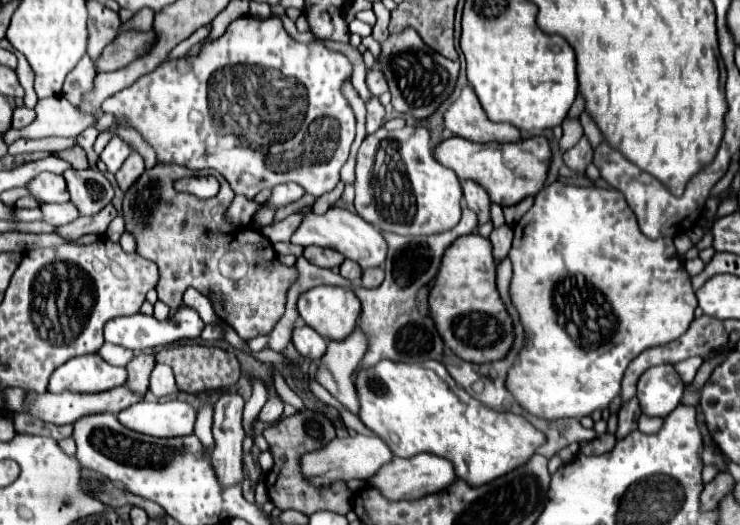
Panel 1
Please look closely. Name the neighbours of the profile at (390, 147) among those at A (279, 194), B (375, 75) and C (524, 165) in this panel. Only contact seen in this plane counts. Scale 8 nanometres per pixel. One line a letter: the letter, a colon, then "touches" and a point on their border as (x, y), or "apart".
A: apart
B: apart
C: touches (445, 166)

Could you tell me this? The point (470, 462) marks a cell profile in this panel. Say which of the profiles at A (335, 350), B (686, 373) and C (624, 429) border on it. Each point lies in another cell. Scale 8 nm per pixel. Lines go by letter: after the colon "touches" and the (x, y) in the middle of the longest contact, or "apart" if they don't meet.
A: touches (355, 388)
B: apart
C: apart

